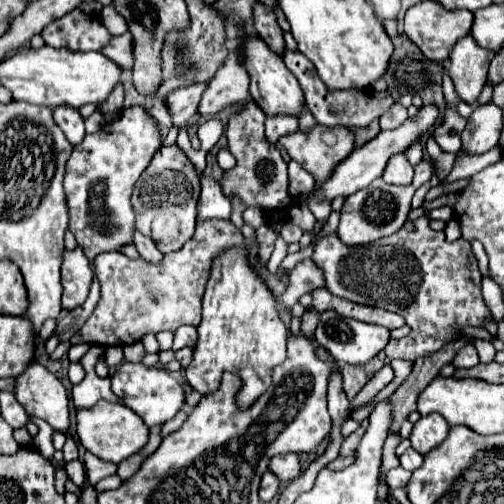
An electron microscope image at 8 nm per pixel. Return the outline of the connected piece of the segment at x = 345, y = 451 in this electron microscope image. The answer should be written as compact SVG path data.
M358 427L352 435L348 435L348 437L344 439L342 447L340 447L340 455L354 455L354 451L356 451L362 435L364 435L364 427Z

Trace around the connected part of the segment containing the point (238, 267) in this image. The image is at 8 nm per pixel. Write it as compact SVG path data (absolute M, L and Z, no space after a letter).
M228 247L214 257L206 293L202 297L202 323L198 325L194 361L186 367L188 383L208 395L218 389L224 371L240 375L244 385L238 405L248 407L270 387L270 373L286 359L286 325L280 319L274 293L250 265L244 247Z

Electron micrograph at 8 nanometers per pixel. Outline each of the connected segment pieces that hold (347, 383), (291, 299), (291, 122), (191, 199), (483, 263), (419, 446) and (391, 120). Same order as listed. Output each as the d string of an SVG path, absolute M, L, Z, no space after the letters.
M372 359L368 365L344 365L340 369L342 373L342 381L344 381L344 391L348 395L348 399L354 399L360 389L370 381L370 377L380 371L384 367L384 363L380 359Z
M304 259L290 271L290 285L286 293L280 295L278 299L284 305L292 307L304 293L314 291L318 287L324 287L324 275L322 271L318 271L318 265L312 259Z
M266 115L266 137L272 143L294 131L298 131L298 119L294 115Z
M178 145L162 147L162 149L156 151L154 159L144 169L144 173L140 175L140 179L136 181L134 191L132 191L132 207L134 207L134 213L136 213L136 227L144 235L150 235L150 223L152 223L154 215L158 215L164 209L172 211L180 221L180 237L174 243L162 247L162 253L178 251L194 235L198 197L200 197L200 179L198 179L198 173L196 173L194 165L186 157L186 153Z
M474 241L474 243L472 243L472 249L474 249L474 255L476 255L478 263L480 263L482 275L484 275L484 277L490 277L490 273L488 273L488 257L486 257L486 253L484 253L482 243L480 243L480 241Z
M426 415L422 417L412 431L412 447L426 455L430 449L438 447L446 437L448 437L448 429L450 425L446 423L446 419L442 419L442 415Z
M394 103L382 117L380 117L380 129L386 131L386 129L396 129L400 127L402 121L408 119L408 113L406 113L406 107L402 103Z

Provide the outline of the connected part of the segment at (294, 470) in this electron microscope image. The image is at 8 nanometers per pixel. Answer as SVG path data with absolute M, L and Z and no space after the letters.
M286 453L286 455L276 455L270 459L268 469L280 479L280 481L292 481L300 475L300 461L296 453Z

